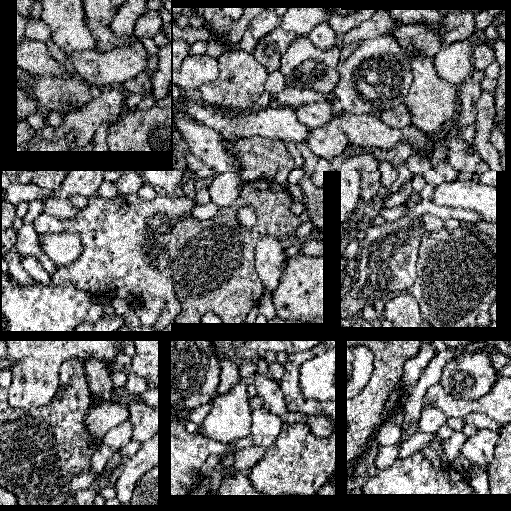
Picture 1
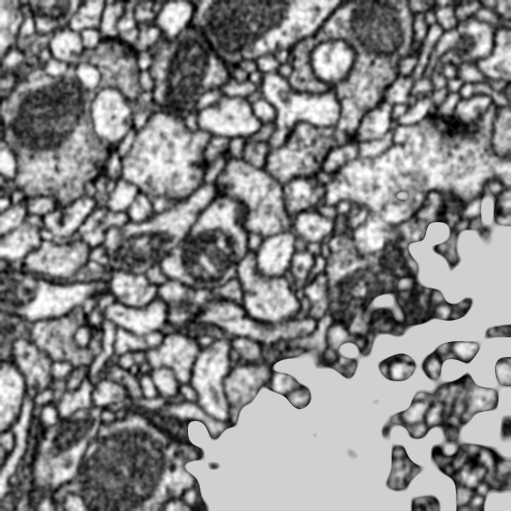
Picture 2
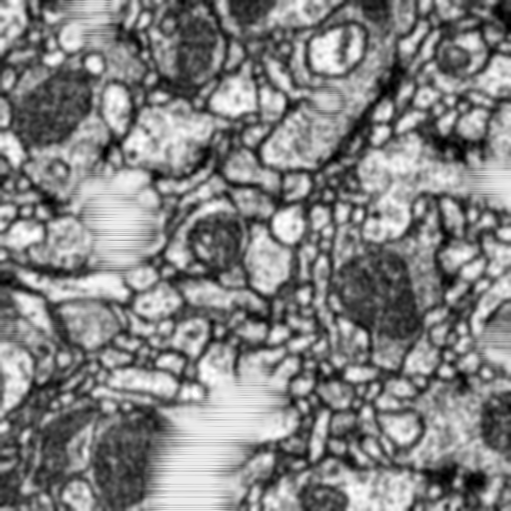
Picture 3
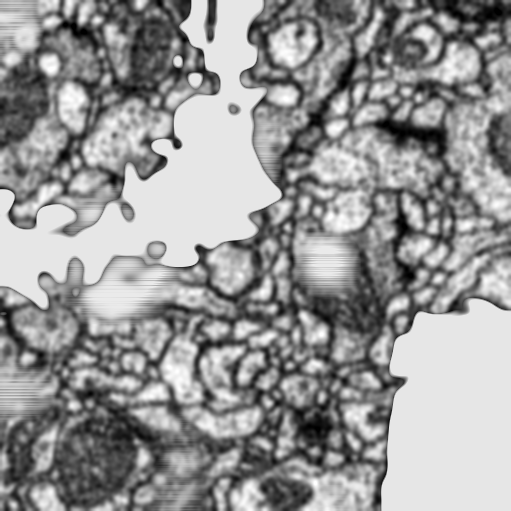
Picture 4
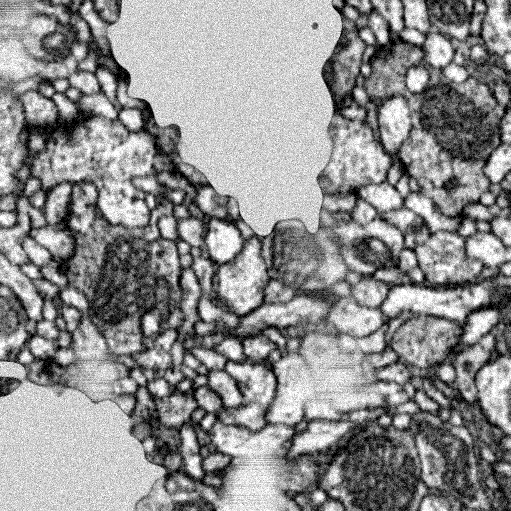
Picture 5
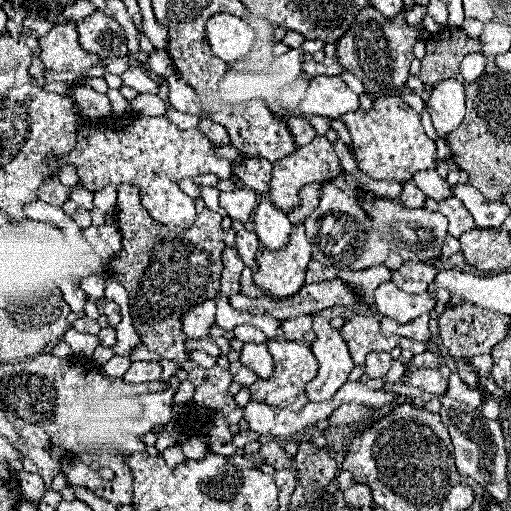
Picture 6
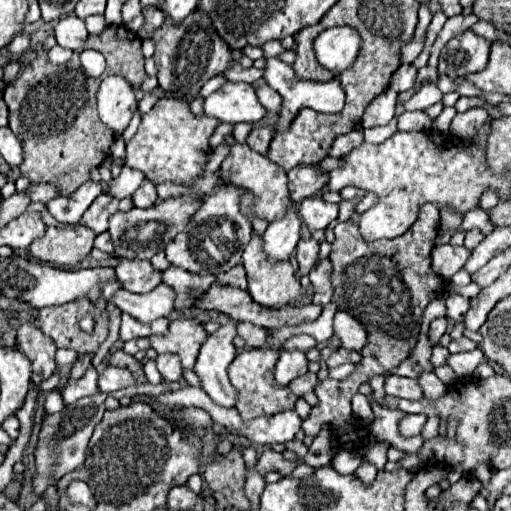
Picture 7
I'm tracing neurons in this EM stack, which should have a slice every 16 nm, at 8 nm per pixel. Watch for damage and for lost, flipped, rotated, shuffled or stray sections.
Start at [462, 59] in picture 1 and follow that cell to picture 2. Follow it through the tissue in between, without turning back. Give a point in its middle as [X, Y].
[274, 256]

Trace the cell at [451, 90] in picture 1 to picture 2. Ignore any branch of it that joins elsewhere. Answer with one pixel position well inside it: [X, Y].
[267, 300]

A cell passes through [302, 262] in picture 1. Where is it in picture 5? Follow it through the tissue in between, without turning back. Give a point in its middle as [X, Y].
[339, 155]

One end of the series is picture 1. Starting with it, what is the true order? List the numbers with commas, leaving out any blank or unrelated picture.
1, 3, 5, 4, 6, 7, 2

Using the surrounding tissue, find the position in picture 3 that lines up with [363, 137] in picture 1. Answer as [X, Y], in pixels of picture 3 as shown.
[199, 298]

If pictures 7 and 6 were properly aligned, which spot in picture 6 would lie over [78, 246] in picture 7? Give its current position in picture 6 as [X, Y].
[476, 250]

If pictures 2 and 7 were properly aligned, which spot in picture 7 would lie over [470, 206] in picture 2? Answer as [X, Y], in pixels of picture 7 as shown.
[465, 220]

